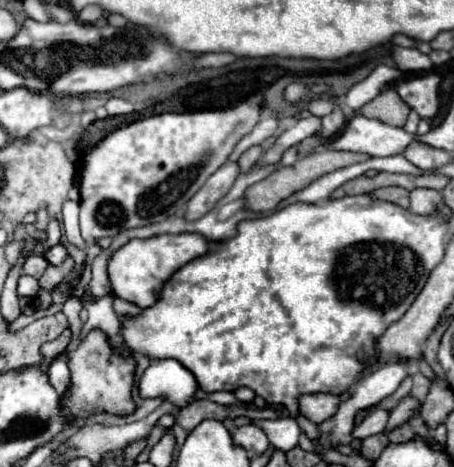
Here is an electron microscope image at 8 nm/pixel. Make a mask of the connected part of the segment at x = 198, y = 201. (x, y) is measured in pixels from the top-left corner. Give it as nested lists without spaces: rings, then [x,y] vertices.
[[[232,161],[224,163],[214,175],[210,175],[206,179],[202,189],[188,201],[186,211],[184,211],[184,219],[196,221],[202,215],[206,215],[208,211],[212,211],[216,207],[216,203],[228,193],[228,189],[232,187],[232,183],[238,175],[240,175],[238,163],[232,163]]]

